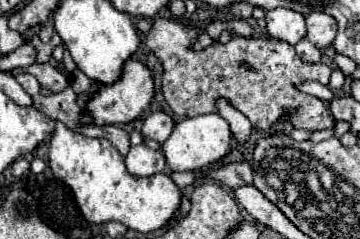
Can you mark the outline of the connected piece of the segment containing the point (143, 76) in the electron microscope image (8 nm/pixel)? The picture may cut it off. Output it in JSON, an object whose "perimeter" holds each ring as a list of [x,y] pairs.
{"perimeter":[[[129,59],[129,63],[125,63],[125,71],[123,71],[121,79],[113,85],[103,85],[93,95],[93,99],[87,105],[87,113],[95,119],[97,125],[129,123],[129,121],[137,119],[145,111],[145,107],[149,107],[153,95],[155,95],[155,85],[153,85],[151,71],[139,59]]]}

